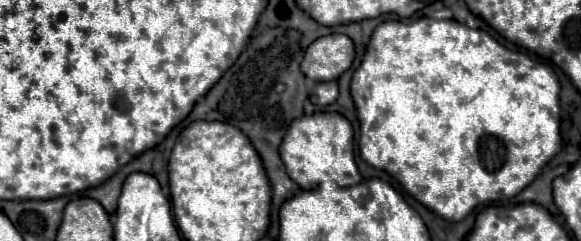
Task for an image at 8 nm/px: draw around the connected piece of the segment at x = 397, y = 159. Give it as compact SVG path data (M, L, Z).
M421 17L415 21L385 21L377 25L377 29L373 31L365 57L351 79L351 97L353 97L357 117L361 123L359 151L369 165L393 175L405 187L405 191L409 191L427 209L431 209L433 213L441 215L447 221L461 221L477 205L497 199L499 193L505 197L513 197L519 191L523 191L539 175L541 167L561 151L559 89L561 87L559 87L557 75L553 73L549 65L538 63L524 53L499 45L489 33L481 29L471 29L453 19L435 21L429 17Z

